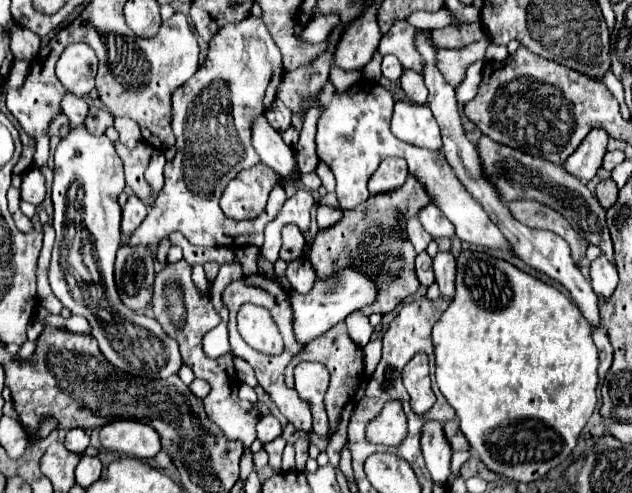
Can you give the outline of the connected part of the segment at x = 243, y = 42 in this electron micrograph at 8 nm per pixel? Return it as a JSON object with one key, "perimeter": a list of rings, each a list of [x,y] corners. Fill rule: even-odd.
{"perimeter":[[[250,16],[244,22],[226,24],[222,32],[218,32],[212,38],[208,56],[200,66],[200,70],[182,88],[174,90],[172,94],[172,132],[176,136],[176,156],[164,166],[164,188],[156,194],[154,204],[150,206],[148,216],[144,218],[144,224],[140,224],[140,228],[128,238],[128,242],[124,242],[124,246],[134,248],[134,246],[150,244],[150,248],[154,248],[162,238],[166,238],[170,232],[176,230],[182,232],[194,246],[226,246],[226,248],[242,248],[248,244],[262,246],[264,226],[276,218],[282,204],[286,202],[284,188],[276,186],[270,192],[268,204],[262,210],[262,214],[256,216],[256,220],[232,220],[224,216],[224,212],[218,206],[218,200],[226,184],[240,170],[260,162],[260,156],[256,154],[250,142],[250,120],[256,114],[264,114],[266,108],[270,108],[272,98],[276,100],[280,82],[282,82],[280,50],[260,18]]]}

